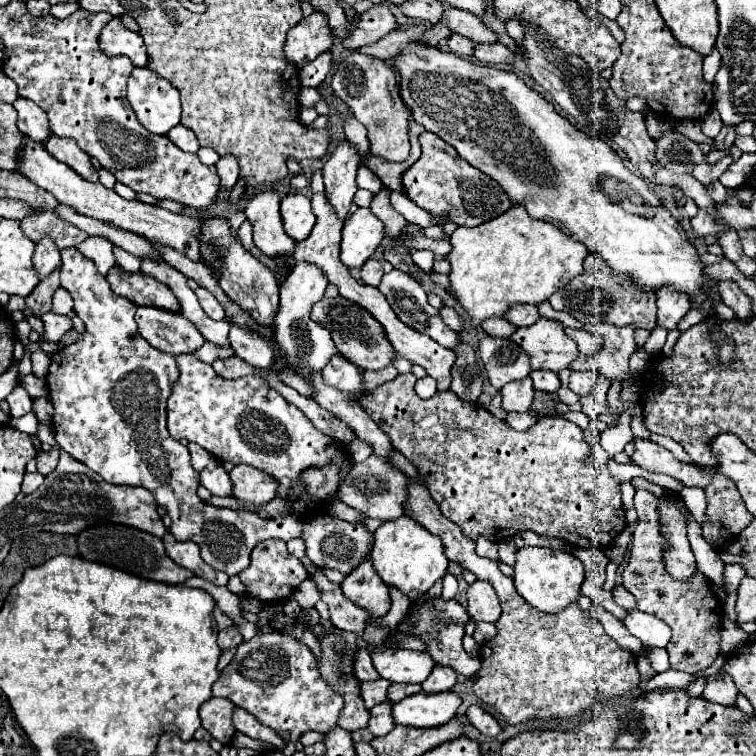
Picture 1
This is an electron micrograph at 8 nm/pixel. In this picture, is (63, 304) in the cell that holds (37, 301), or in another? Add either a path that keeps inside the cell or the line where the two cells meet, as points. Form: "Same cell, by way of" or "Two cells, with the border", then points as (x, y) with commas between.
Two cells, with the border (51, 311), (53, 295), (55, 291), (61, 286)

